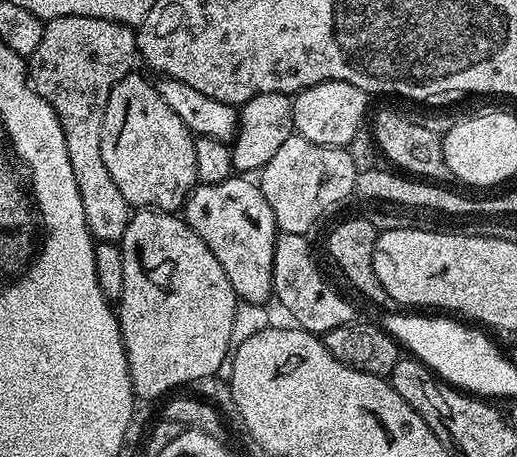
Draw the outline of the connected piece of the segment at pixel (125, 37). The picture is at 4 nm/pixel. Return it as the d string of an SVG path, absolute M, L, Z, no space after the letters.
M59 16L48 19L44 28L39 48L35 48L35 52L27 60L29 85L40 98L51 104L59 120L67 144L67 156L71 160L71 172L75 174L75 184L83 200L83 216L87 220L89 233L97 242L120 243L123 232L127 232L131 207L127 200L123 200L123 192L119 192L115 180L111 180L107 164L103 164L101 129L103 112L107 108L107 96L111 96L111 88L115 88L115 84L119 84L119 80L123 80L128 74L134 73L136 66L133 65L138 65L139 62L134 27L91 16Z

